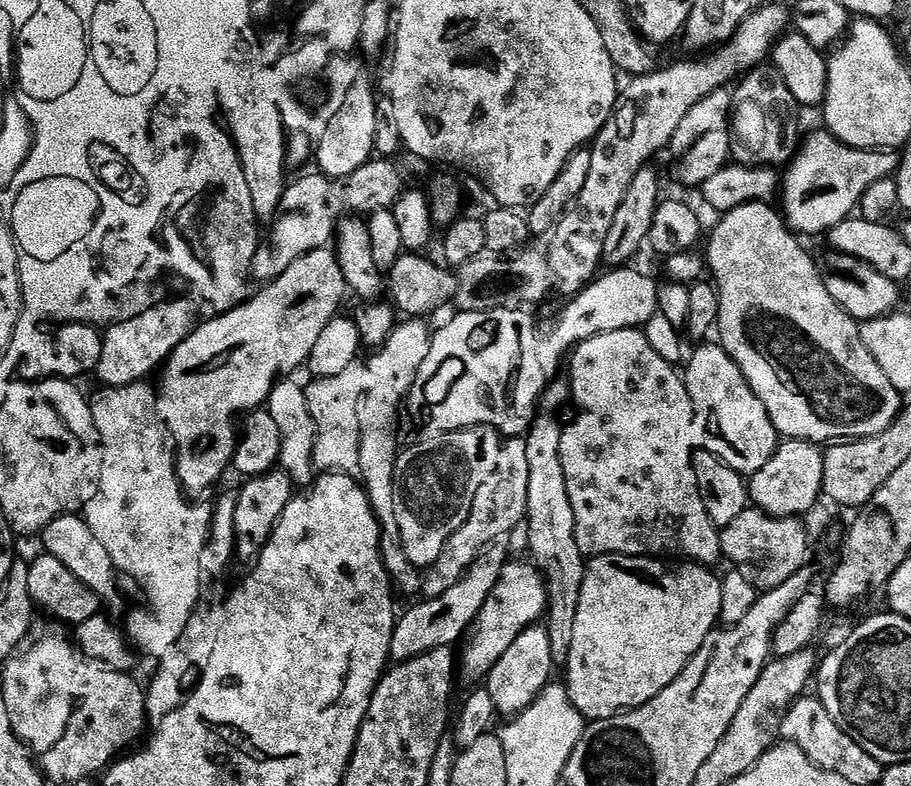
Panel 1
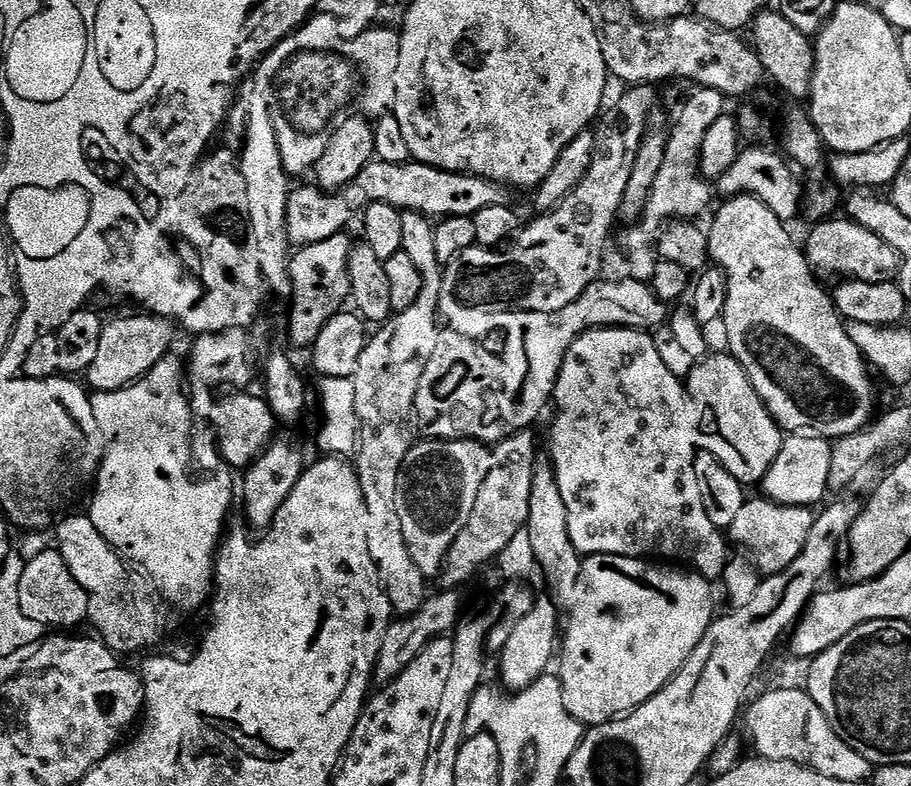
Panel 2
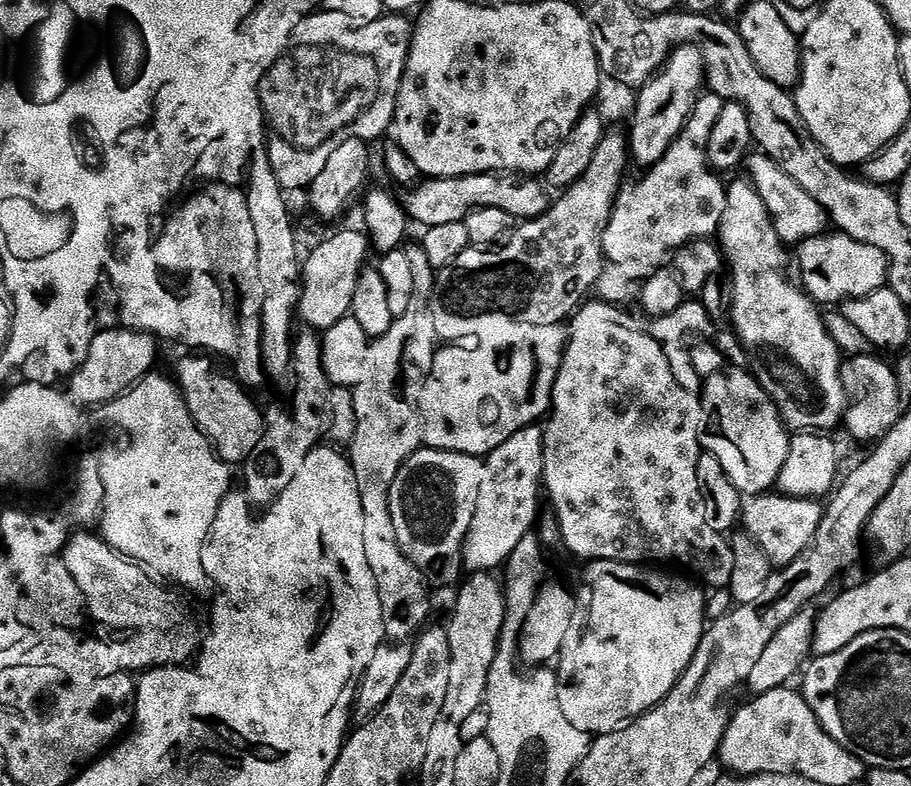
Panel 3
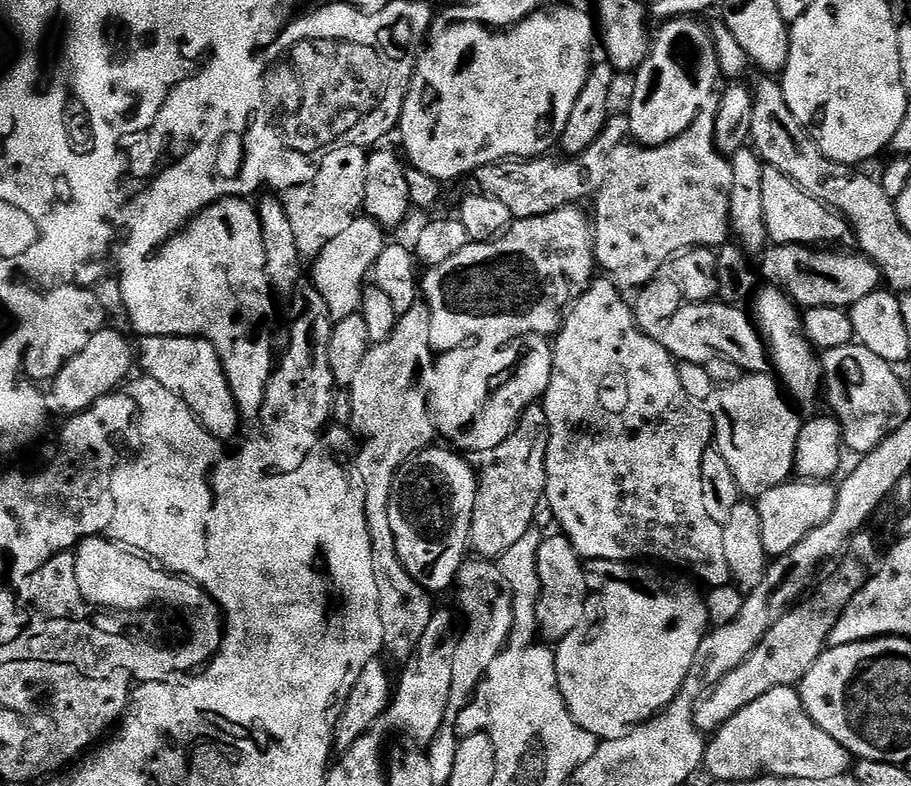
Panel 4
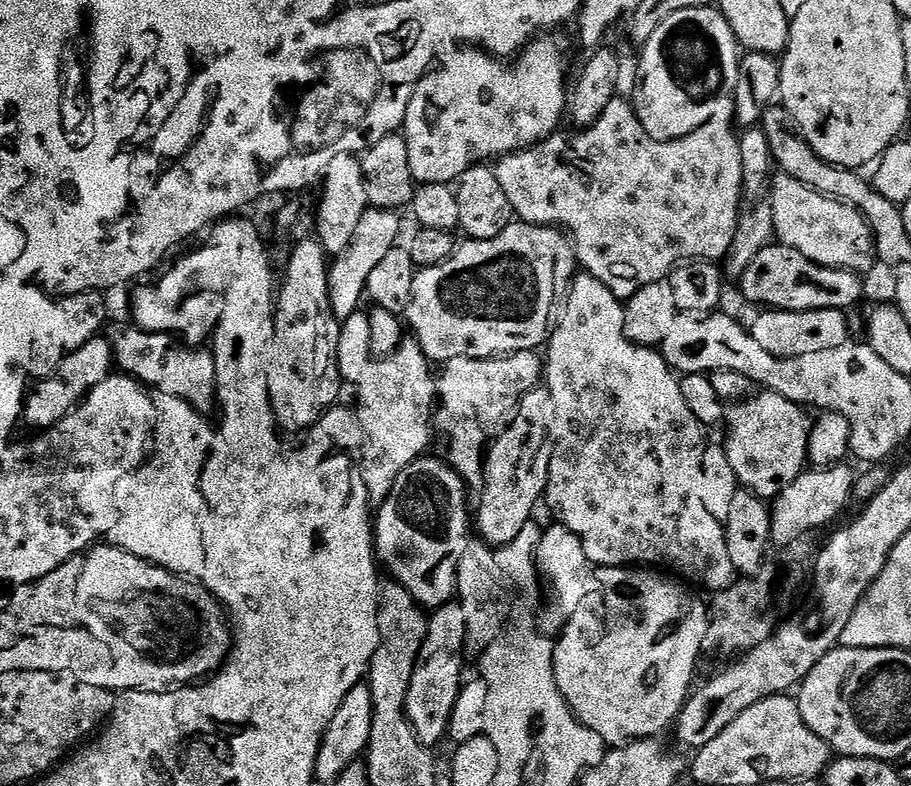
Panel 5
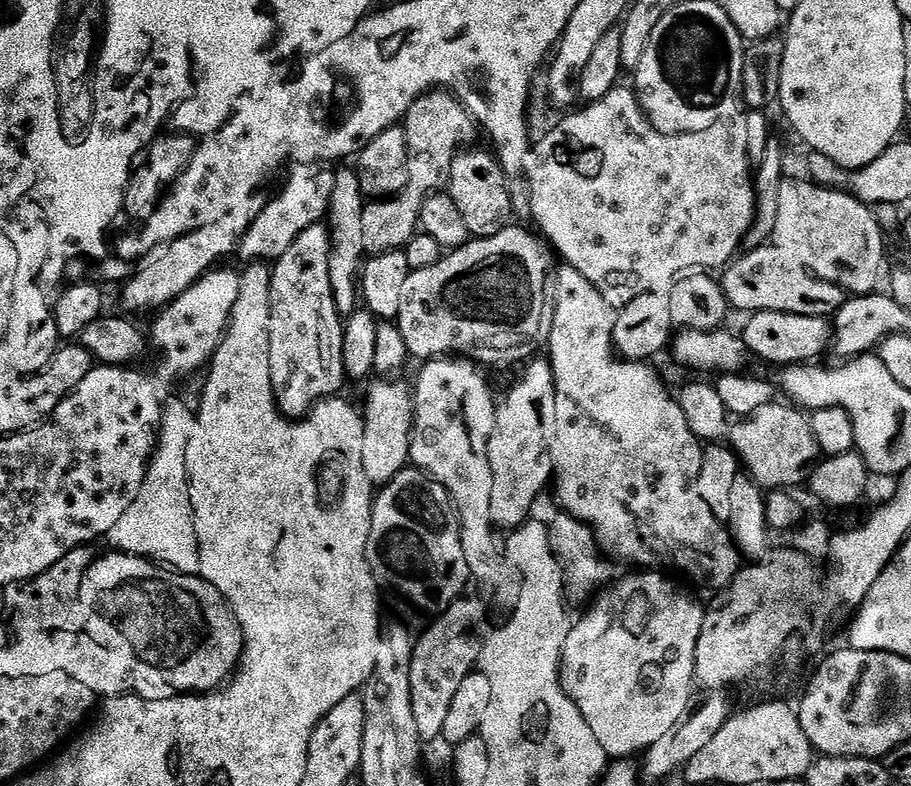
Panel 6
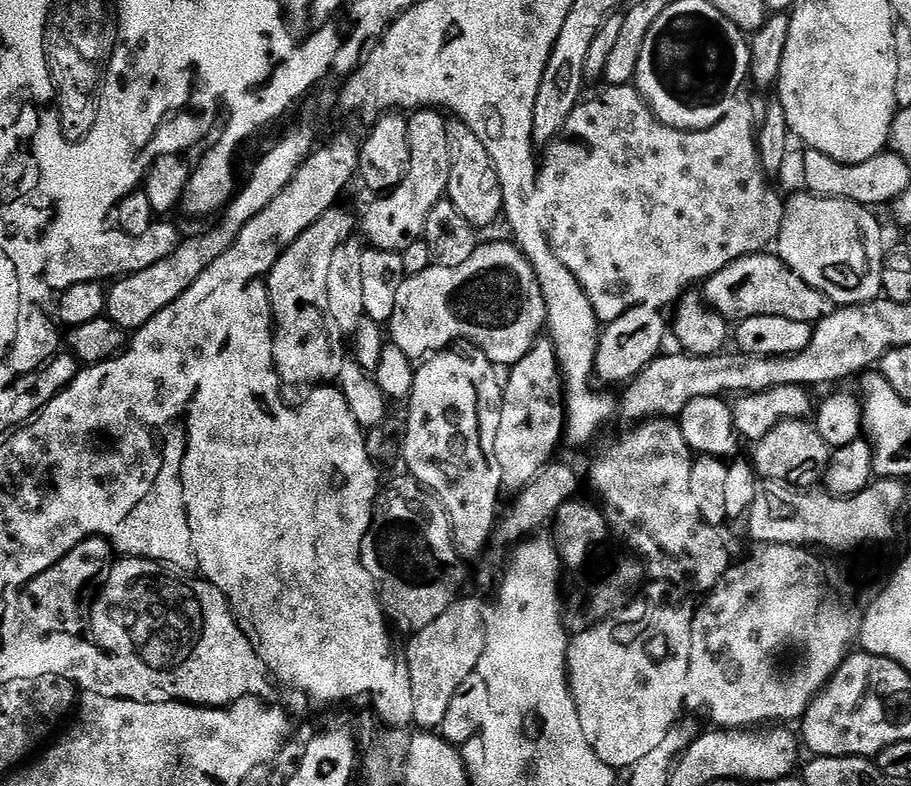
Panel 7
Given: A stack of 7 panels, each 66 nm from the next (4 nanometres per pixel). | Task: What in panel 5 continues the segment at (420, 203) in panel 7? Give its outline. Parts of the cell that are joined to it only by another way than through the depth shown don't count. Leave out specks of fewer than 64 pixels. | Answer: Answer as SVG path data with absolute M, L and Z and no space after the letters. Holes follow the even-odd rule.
M544 34L529 42L508 63L479 47L460 46L444 65L441 63L421 78L412 90L402 129L412 178L417 185L451 185L466 170L483 165L491 156L499 158L515 154L541 140L547 140L561 127L560 119L565 119L570 95L569 85L564 85L568 64L564 61L563 46L552 36L555 35ZM369 207L362 222L354 230L354 239L350 242L348 251L337 255L331 261L328 269L328 293L332 299L332 308L336 311L336 319L343 321L350 318L361 307L360 299L366 296L366 285L370 278L370 270L390 254L390 250L397 247L400 236L400 224L396 221L397 213L392 210Z

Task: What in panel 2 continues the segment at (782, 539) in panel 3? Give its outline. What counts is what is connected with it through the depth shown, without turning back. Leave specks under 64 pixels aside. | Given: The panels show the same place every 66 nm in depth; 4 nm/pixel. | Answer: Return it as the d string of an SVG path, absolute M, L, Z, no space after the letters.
M767 498L759 499L745 499L742 510L738 510L734 522L727 528L726 536L735 547L736 544L740 547L737 549L746 553L761 574L769 577L786 570L800 557L802 550L808 545L817 513L812 508L786 506L775 504Z

